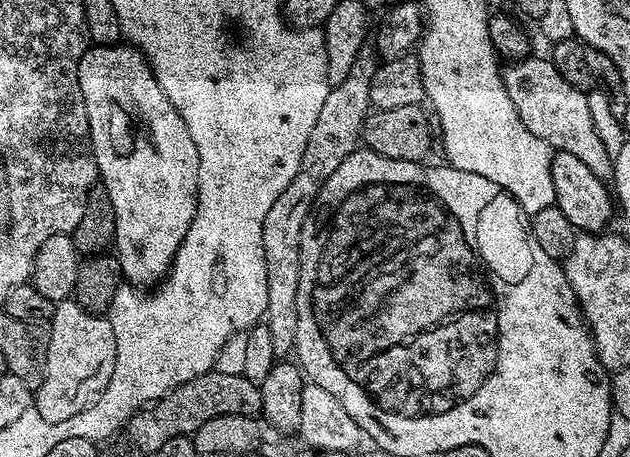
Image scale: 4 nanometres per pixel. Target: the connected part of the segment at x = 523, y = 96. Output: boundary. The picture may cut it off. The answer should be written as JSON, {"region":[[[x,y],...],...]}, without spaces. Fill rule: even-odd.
{"region":[[[529,55],[502,69],[502,82],[508,91],[508,99],[512,99],[512,107],[516,107],[516,115],[520,115],[520,123],[524,123],[524,127],[528,127],[528,131],[532,131],[537,138],[544,139],[551,150],[576,155],[576,159],[592,167],[597,177],[613,178],[612,149],[598,134],[598,125],[594,122],[594,113],[586,98],[589,96],[583,90],[572,87],[572,83],[556,71],[553,61],[542,57]]]}

